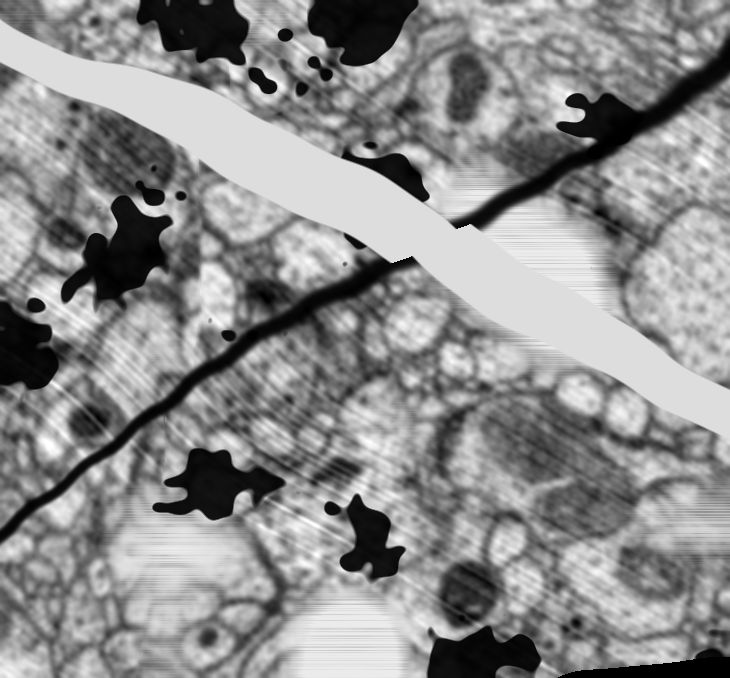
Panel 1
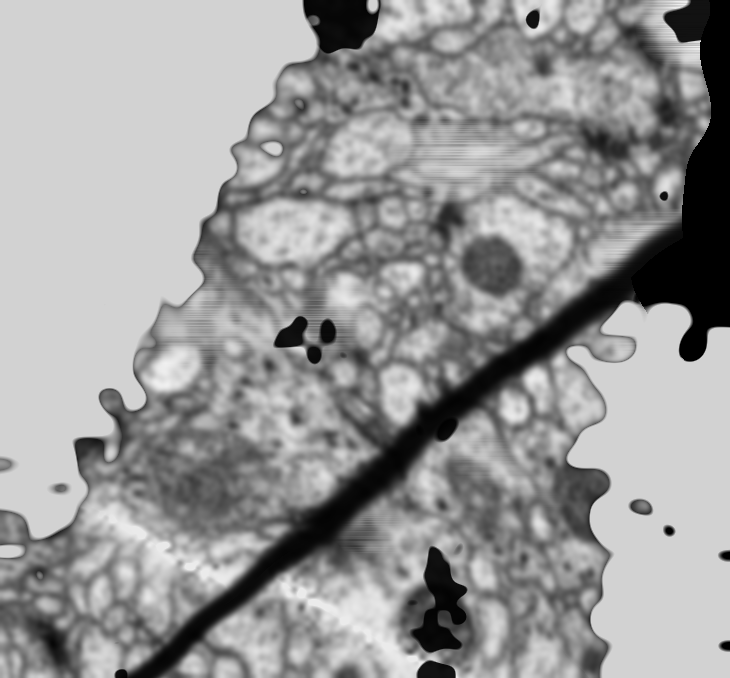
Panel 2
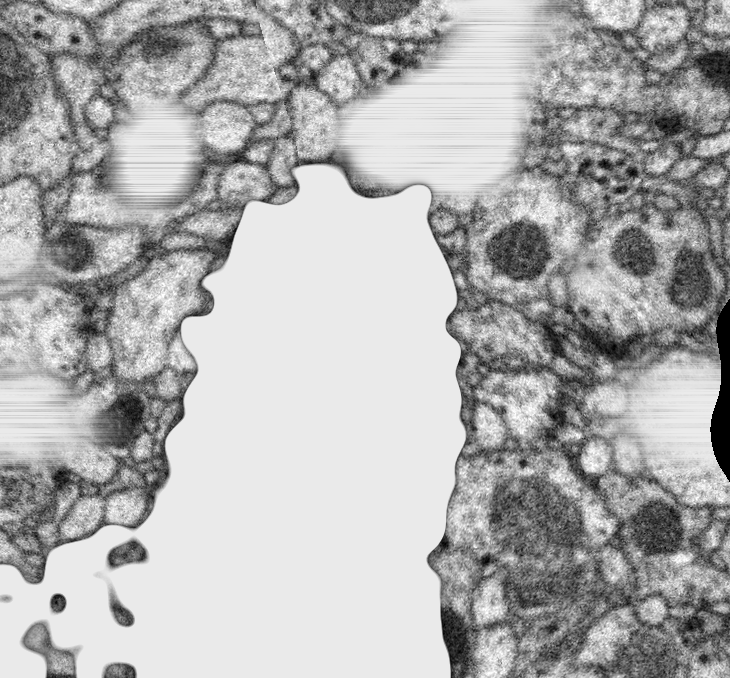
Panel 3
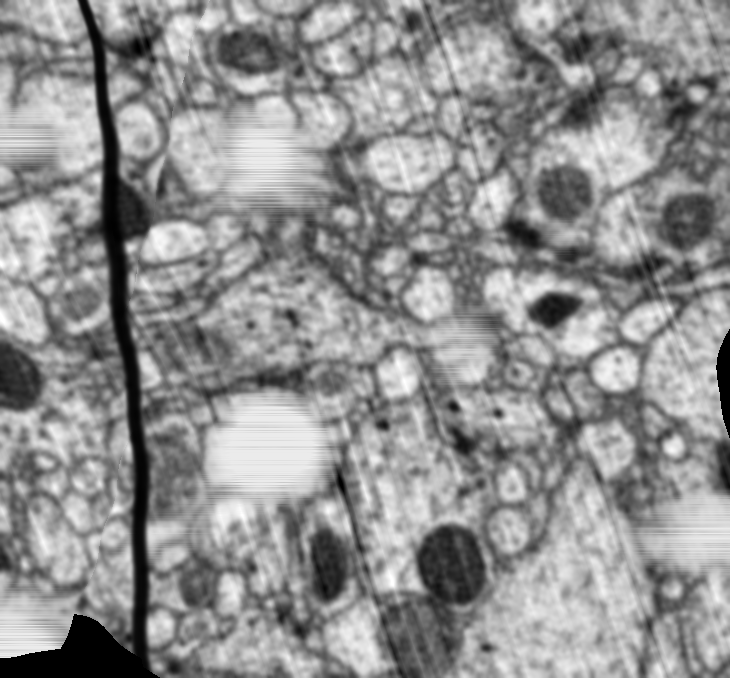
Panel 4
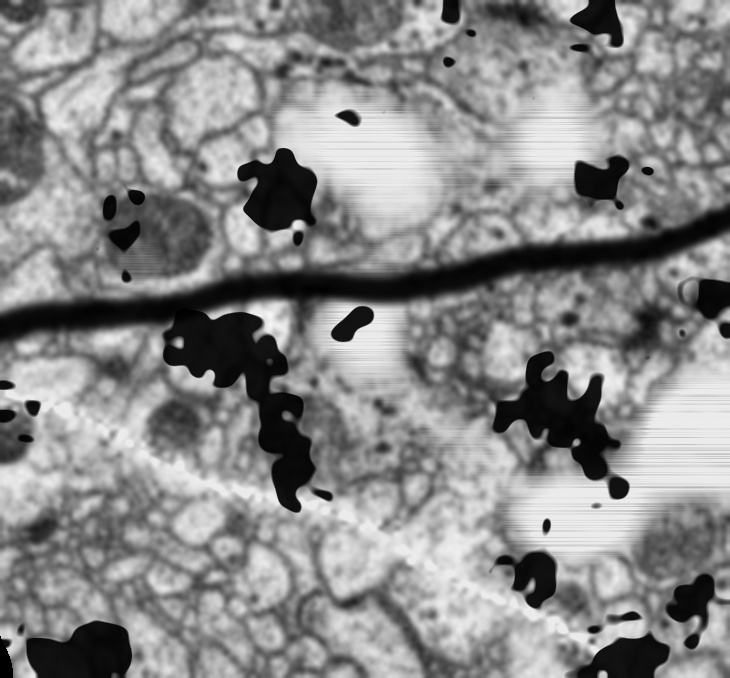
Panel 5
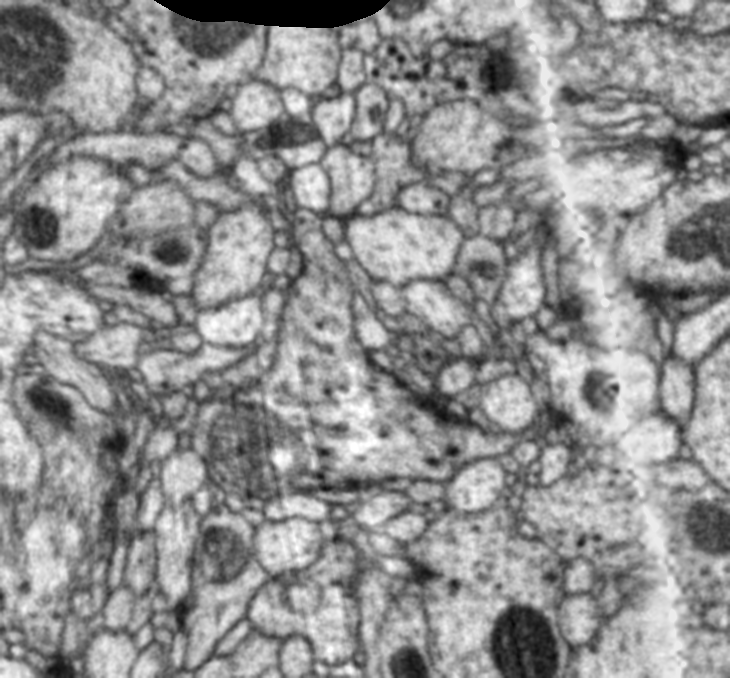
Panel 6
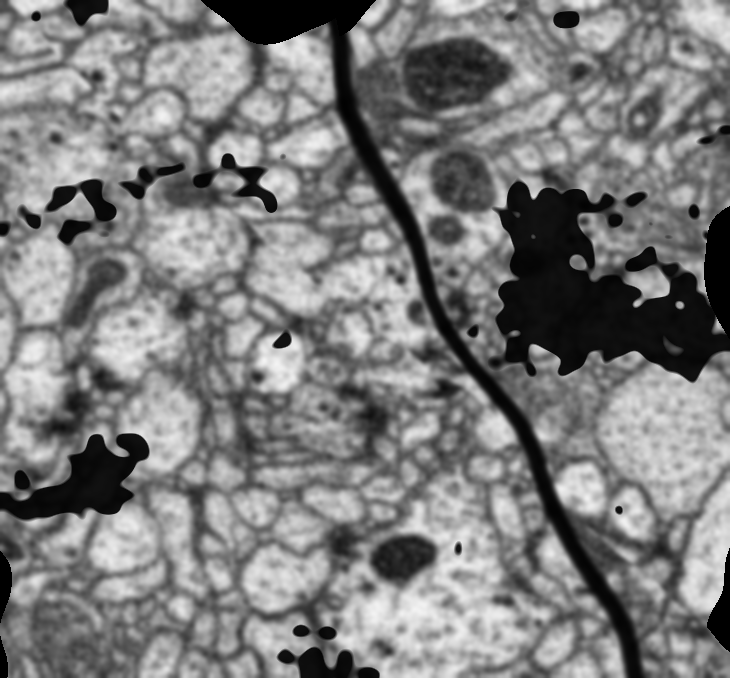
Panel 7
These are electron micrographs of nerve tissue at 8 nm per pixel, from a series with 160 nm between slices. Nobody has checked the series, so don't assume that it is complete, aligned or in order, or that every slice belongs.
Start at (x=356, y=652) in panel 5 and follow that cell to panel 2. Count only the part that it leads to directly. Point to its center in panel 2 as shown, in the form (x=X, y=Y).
(x=242, y=616)

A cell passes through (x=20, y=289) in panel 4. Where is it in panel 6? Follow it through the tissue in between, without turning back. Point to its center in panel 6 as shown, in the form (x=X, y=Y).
(x=63, y=365)

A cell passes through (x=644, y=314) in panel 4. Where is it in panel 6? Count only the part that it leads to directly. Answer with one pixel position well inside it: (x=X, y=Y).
(x=678, y=392)

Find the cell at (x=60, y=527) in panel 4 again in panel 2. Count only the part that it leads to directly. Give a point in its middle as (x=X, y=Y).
(x=101, y=658)

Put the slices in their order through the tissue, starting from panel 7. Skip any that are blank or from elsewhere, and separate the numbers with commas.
7, 1, 5, 3, 2, 6, 4

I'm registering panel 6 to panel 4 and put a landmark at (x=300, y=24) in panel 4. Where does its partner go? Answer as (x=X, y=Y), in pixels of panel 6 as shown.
(x=337, y=97)

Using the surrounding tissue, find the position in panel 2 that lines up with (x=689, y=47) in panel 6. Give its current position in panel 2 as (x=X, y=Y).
(x=601, y=53)

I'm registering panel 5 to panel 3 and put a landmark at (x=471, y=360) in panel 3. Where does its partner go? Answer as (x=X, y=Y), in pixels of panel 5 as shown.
(x=546, y=327)

